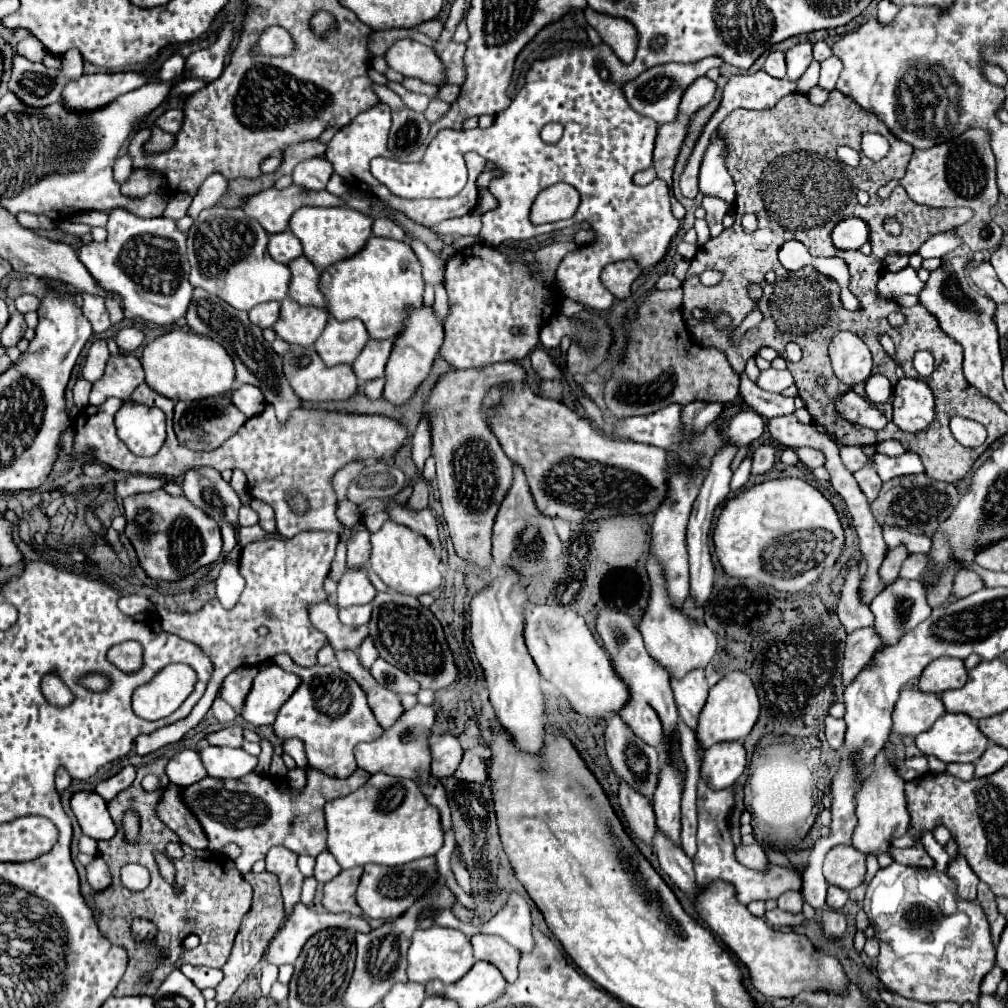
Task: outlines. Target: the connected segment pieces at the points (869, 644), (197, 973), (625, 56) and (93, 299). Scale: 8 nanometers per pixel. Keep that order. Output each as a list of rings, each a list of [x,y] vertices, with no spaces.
[[[861,628],[847,636],[845,654],[843,654],[843,686],[849,686],[855,676],[865,668],[869,658],[879,648],[879,636],[875,636],[873,628]]]
[[[183,964],[181,972],[197,986],[197,988],[215,988],[223,980],[223,972],[209,966],[189,966]]]
[[[585,8],[585,18],[589,26],[599,32],[601,40],[613,48],[613,52],[623,64],[633,62],[637,51],[638,36],[632,24],[621,18],[609,18],[605,14],[593,12],[591,8]]]
[[[83,294],[83,316],[91,322],[95,332],[105,332],[111,326],[109,314],[105,312],[105,304],[99,296]]]

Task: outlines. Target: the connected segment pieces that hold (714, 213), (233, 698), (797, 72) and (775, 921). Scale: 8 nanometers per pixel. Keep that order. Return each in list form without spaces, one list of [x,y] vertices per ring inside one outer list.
[[[703,198],[701,206],[705,208],[705,220],[707,220],[707,226],[709,226],[709,232],[711,236],[719,236],[725,228],[723,228],[723,216],[727,214],[727,208],[729,204],[727,202],[719,202],[719,200],[713,200],[713,198]]]
[[[233,670],[225,680],[223,680],[223,686],[221,686],[221,698],[225,702],[229,702],[237,714],[241,714],[241,708],[245,704],[245,698],[251,690],[251,684],[253,684],[253,678],[255,678],[257,670]]]
[[[803,42],[803,44],[797,44],[797,46],[789,48],[785,52],[785,60],[787,60],[787,78],[797,80],[813,60],[811,42]]]
[[[775,908],[775,910],[765,912],[765,920],[767,920],[771,926],[791,928],[791,926],[797,926],[797,924],[803,922],[803,914],[789,914],[789,912],[783,912],[783,910]]]

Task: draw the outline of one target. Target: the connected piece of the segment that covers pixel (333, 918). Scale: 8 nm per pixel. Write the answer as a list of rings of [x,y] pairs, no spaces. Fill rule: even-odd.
[[[295,904],[291,910],[289,920],[281,926],[277,936],[273,938],[267,960],[275,966],[281,964],[293,964],[297,956],[301,954],[305,942],[327,928],[345,928],[345,930],[355,930],[355,932],[369,932],[371,926],[363,918],[355,918],[349,914],[331,914],[331,912],[315,912],[307,908],[305,904]]]

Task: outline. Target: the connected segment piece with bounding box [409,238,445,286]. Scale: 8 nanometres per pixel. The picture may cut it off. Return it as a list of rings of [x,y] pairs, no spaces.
[[[409,240],[409,246],[419,256],[422,266],[422,274],[426,283],[433,286],[444,283],[445,262],[437,258],[421,240]]]

